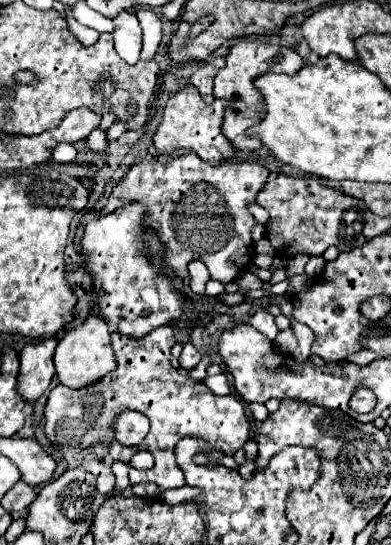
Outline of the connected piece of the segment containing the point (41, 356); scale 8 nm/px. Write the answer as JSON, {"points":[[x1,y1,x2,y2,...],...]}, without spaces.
{"points":[[43,340,39,344,27,344,21,354,19,354,19,374,17,374,17,392,23,396,25,402,35,402,51,384,55,376,55,366,53,366,53,350,57,346,57,340]]}

